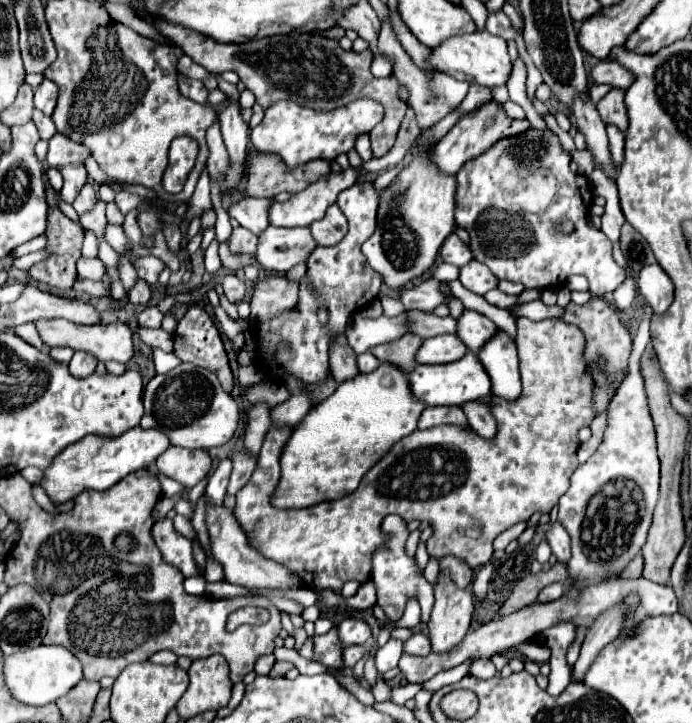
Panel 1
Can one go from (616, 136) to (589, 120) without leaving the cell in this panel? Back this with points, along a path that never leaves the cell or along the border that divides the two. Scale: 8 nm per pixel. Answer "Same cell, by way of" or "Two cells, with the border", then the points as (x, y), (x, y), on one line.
Two cells, with the border (606, 125), (606, 133), (609, 139), (610, 153), (612, 154), (613, 160), (616, 162), (616, 167), (618, 169)

